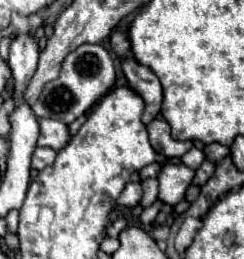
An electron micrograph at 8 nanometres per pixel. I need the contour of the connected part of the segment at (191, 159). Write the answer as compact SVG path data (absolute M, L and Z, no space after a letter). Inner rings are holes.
M193 147L191 151L187 151L187 155L181 157L181 161L183 161L189 169L193 169L193 171L197 171L197 169L201 167L203 159L205 159L205 155L203 155L203 151L199 151L197 147Z

